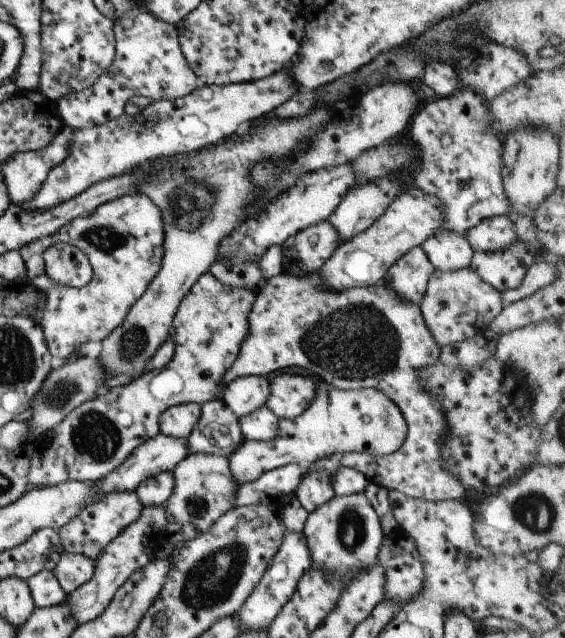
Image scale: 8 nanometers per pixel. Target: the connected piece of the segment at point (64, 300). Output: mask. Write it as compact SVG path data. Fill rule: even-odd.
M134 193L101 204L90 214L68 222L58 232L20 248L28 282L47 297L39 324L51 356L69 359L83 344L102 342L112 330L122 326L134 302L138 302L160 270L164 254L162 242L164 229L160 208L146 194ZM61 243L78 247L89 258L93 274L86 286L60 286L48 278L44 252Z

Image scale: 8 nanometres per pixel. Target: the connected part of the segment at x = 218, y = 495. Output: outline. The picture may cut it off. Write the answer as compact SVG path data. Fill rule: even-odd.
M189 453L176 465L173 474L176 484L165 504L168 526L164 531L169 534L167 542L179 547L210 530L220 516L234 507L239 486L230 474L229 457L218 454Z

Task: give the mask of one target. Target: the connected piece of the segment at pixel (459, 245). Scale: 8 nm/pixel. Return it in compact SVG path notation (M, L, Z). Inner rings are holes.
M441 228L421 244L435 270L458 270L471 266L474 250L464 233Z

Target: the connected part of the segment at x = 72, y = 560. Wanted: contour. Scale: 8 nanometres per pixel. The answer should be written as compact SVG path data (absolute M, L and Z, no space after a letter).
M64 552L52 571L62 590L69 595L92 578L94 569L95 562L88 556Z

